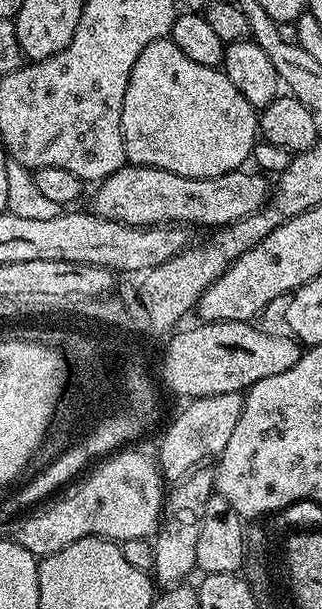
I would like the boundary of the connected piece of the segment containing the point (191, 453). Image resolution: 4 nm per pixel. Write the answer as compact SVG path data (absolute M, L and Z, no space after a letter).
M229 392L228 394L216 394L215 396L200 396L189 401L190 404L170 425L162 436L162 445L156 451L156 459L162 469L162 475L167 481L177 482L190 475L195 468L221 457L222 451L228 446L228 438L232 438L232 430L236 430L236 424L240 422L243 393Z

